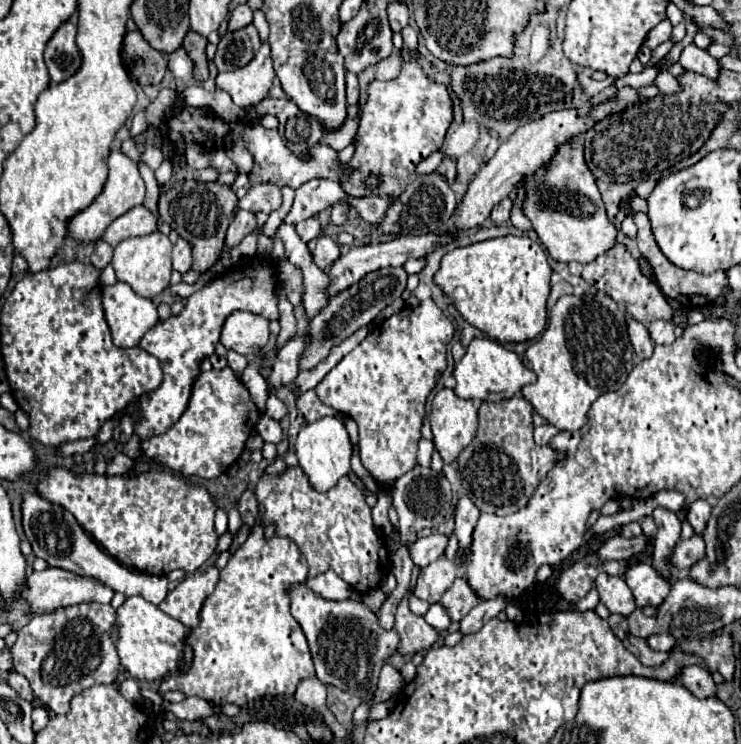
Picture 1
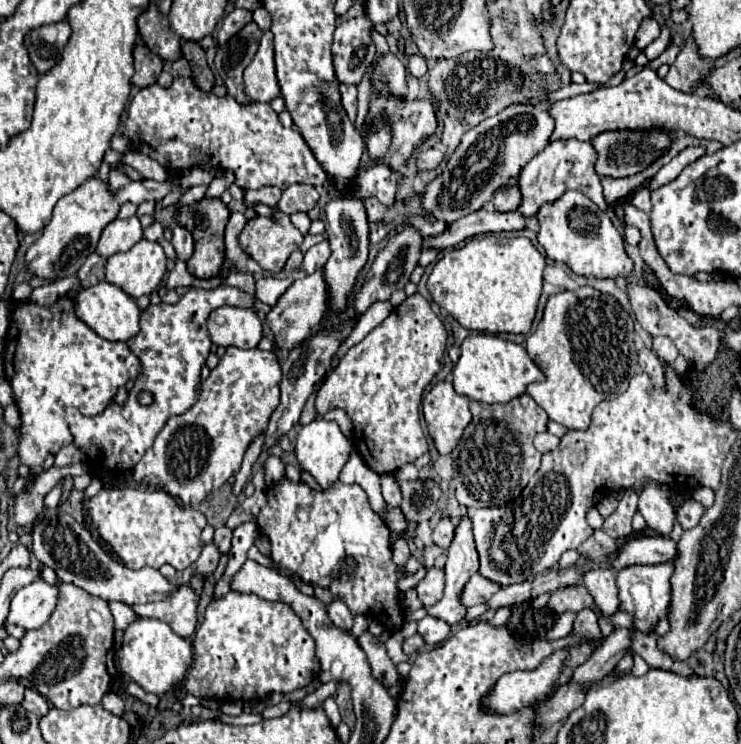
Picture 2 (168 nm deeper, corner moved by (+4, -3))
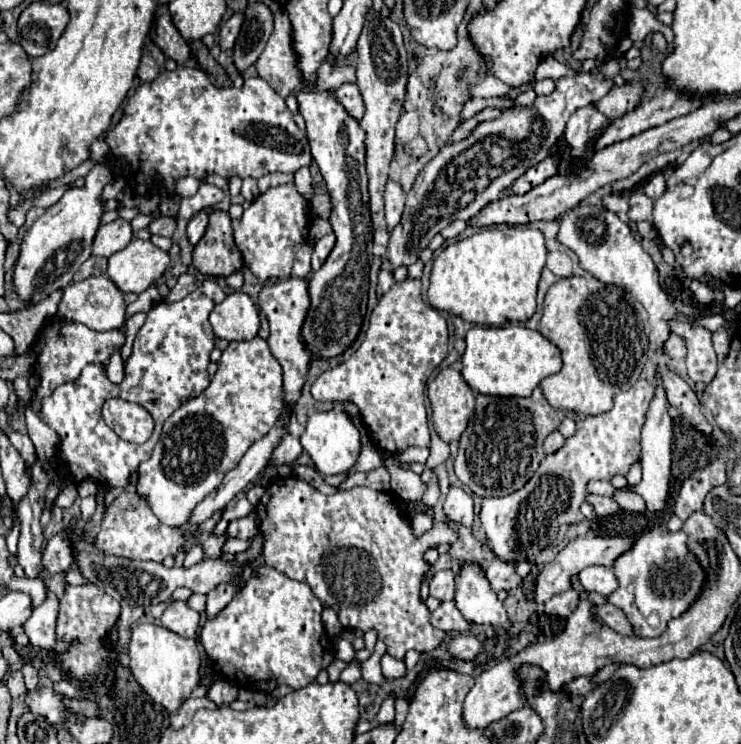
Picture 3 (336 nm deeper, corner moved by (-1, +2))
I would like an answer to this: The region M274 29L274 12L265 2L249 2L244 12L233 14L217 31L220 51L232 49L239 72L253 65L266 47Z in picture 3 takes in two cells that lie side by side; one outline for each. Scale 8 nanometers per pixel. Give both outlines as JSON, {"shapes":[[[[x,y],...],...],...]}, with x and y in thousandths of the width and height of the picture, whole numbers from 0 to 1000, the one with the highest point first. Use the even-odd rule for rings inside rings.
{"shapes":[[[[336,3],[317,62],[314,83],[323,97],[341,87],[359,63],[370,39],[370,16],[358,3]]],[[[329,16],[314,19],[310,26],[298,31],[293,42],[293,58],[297,69],[306,69],[317,62],[329,24]]]]}

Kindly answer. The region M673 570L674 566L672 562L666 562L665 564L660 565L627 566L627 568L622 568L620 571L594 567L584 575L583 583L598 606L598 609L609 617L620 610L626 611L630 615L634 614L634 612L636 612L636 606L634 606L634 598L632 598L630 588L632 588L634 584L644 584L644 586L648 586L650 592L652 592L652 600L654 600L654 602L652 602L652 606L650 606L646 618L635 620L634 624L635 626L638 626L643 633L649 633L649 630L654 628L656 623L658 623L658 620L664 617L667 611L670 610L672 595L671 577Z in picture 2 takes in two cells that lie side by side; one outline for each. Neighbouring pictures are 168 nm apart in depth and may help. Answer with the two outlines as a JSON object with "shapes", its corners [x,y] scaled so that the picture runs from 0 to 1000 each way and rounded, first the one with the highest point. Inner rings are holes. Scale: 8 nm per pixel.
{"shapes":[[[[899,755],[891,759],[856,759],[839,763],[833,767],[831,786],[837,800],[837,820],[856,825],[858,815],[856,815],[856,804],[850,790],[856,785],[869,785],[877,790],[880,796],[880,815],[872,825],[872,831],[857,833],[857,841],[864,844],[868,851],[876,851],[888,833],[896,829],[906,816],[906,776],[910,761],[907,755]]],[[[802,762],[788,773],[787,784],[807,819],[825,829],[837,821],[837,800],[831,786],[833,767]]]]}

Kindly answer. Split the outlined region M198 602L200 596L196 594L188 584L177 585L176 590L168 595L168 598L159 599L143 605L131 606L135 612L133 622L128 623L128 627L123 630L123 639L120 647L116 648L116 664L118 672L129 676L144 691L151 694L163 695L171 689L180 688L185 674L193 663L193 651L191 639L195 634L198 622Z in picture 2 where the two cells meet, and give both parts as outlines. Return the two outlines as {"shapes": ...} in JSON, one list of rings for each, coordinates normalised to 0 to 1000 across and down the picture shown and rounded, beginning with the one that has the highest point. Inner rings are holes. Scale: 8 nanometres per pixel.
{"shapes":[[[[254,785],[239,786],[227,804],[177,815],[182,827],[219,833],[246,858],[259,859],[266,845],[270,801]]],[[[182,827],[179,836],[166,847],[162,870],[157,871],[159,903],[174,909],[194,929],[220,934],[231,926],[243,925],[250,906],[260,891],[258,859],[238,852],[227,837],[197,828]]]]}

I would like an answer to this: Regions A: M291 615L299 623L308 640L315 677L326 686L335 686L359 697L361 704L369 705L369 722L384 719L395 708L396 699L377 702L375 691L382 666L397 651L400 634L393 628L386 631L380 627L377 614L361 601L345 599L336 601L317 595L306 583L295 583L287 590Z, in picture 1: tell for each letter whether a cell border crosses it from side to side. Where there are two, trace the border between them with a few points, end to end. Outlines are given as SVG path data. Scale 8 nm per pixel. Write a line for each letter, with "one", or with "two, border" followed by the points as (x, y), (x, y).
A: one

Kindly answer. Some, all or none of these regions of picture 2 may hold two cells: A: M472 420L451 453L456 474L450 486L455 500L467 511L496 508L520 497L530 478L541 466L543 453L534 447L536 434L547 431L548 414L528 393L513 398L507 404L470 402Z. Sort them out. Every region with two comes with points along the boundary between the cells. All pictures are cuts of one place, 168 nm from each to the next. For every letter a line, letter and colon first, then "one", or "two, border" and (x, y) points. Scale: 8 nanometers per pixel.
A: one

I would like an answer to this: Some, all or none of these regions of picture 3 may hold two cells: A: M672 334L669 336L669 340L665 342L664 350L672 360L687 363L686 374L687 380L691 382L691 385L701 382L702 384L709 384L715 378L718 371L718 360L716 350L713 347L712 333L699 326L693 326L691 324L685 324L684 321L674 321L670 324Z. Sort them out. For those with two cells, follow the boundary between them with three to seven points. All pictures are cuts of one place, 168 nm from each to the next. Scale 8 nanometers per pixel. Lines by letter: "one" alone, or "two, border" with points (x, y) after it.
A: two, border (672, 333), (679, 334), (685, 341), (687, 353), (684, 361)

